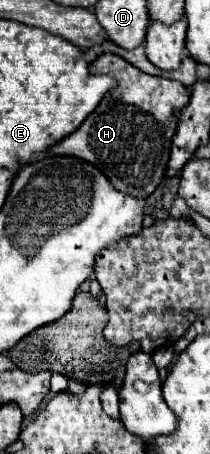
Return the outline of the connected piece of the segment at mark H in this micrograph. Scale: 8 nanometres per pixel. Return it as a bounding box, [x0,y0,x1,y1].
[47,53,189,199]

